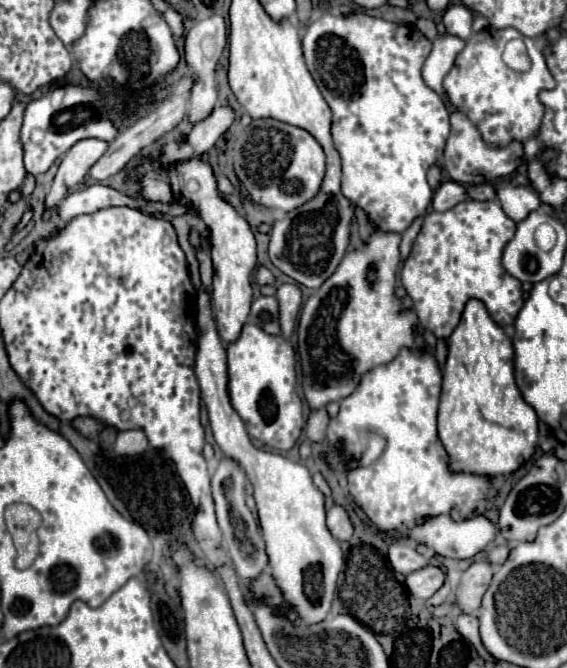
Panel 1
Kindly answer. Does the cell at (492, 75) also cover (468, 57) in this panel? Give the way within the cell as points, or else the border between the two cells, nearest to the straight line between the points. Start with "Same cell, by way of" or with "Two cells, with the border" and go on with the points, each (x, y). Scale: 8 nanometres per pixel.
Same cell, by way of (481, 47)

